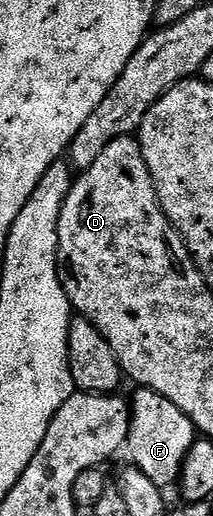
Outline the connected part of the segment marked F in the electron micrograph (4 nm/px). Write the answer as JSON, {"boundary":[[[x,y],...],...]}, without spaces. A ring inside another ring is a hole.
{"boundary":[[[137,388],[135,392],[130,399],[131,416],[126,449],[130,451],[133,466],[140,468],[150,481],[164,489],[179,480],[187,451],[196,438],[196,428],[191,419],[168,398],[146,388]]]}

